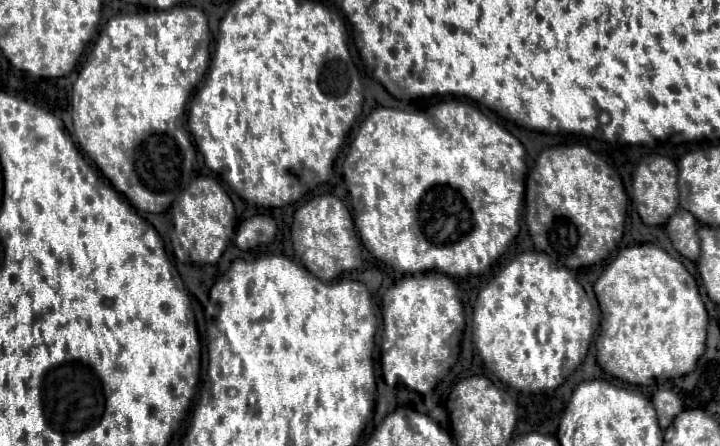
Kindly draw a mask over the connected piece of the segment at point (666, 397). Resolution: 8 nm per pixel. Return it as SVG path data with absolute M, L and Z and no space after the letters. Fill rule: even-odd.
M662 388L652 396L652 404L658 412L658 422L660 428L668 428L672 424L672 420L676 418L676 414L680 414L684 410L680 396L672 389Z

